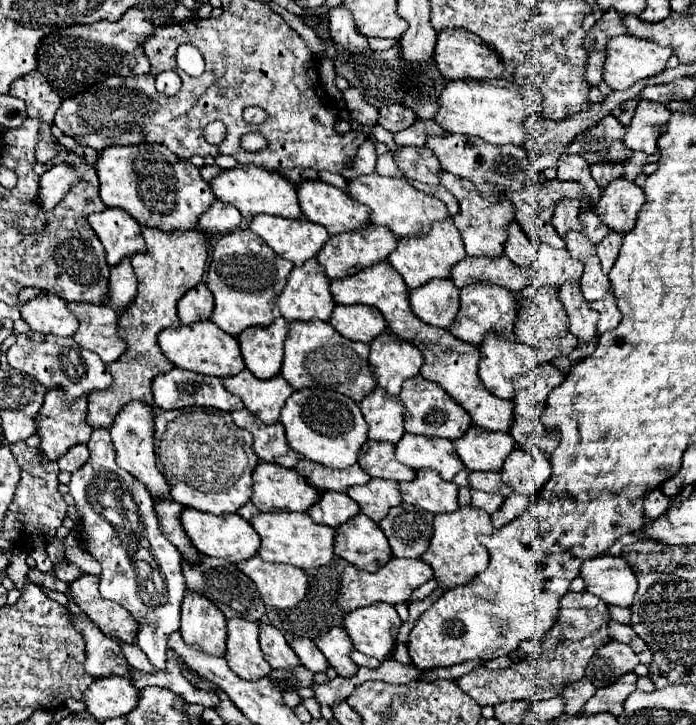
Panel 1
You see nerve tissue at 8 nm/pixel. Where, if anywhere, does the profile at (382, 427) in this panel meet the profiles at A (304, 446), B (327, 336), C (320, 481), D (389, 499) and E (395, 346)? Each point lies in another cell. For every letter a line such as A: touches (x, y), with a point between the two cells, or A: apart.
A: touches (364, 419)
B: touches (366, 394)
C: apart
D: apart
E: touches (386, 390)

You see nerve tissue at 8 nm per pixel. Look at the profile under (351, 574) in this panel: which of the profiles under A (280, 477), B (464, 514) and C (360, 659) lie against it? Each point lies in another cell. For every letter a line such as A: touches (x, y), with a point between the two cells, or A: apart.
A: apart
B: touches (428, 565)
C: apart

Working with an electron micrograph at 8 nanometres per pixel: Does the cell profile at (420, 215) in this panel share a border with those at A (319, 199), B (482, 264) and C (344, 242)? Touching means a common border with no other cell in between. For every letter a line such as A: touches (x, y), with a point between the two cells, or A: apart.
A: touches (360, 203)
B: apart
C: touches (386, 227)

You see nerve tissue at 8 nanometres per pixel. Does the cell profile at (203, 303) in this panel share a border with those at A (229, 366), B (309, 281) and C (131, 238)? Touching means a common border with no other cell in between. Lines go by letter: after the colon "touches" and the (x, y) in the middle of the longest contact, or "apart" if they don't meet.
A: touches (196, 322)
B: apart
C: apart

